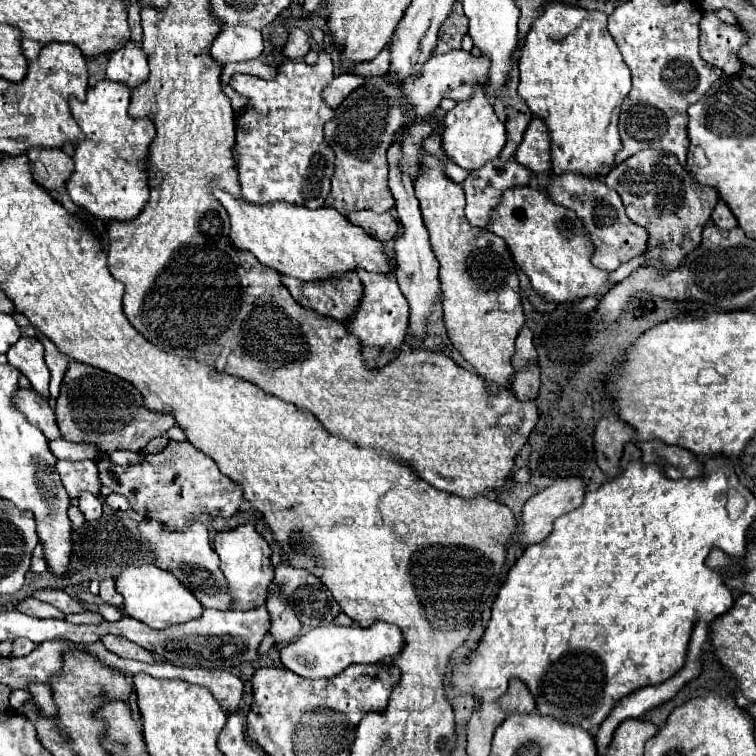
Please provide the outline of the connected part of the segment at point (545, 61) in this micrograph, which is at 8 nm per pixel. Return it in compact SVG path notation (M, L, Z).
M545 8L545 12L533 20L519 56L519 96L527 102L535 116L545 120L551 132L553 174L579 172L595 176L605 164L613 162L621 148L617 118L621 102L629 90L631 74L615 40L607 32L607 16L603 12L583 8Z

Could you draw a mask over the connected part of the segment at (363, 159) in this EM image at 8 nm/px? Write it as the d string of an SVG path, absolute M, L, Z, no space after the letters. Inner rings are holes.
M453 50L449 54L437 54L431 56L423 66L419 74L407 76L401 82L393 82L387 76L375 76L373 80L369 80L367 84L363 84L361 88L355 88L335 110L335 116L325 124L325 142L333 148L335 152L335 174L331 178L331 190L325 200L325 206L333 207L343 216L347 216L349 212L355 210L373 210L377 214L389 212L395 206L395 200L389 192L389 164L387 164L387 150L395 140L395 134L399 132L399 128L403 128L407 124L407 120L411 120L411 114L415 118L427 118L443 98L451 98L451 100L467 100L471 96L471 84L473 82L481 82L485 84L487 80L487 70L489 70L489 58L487 56L479 56L475 58L473 54L465 52L465 50Z

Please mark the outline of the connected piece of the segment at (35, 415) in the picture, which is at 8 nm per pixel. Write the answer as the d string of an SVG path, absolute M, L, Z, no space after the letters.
M19 388L17 396L13 396L13 402L17 404L17 410L47 436L47 440L61 438L55 412L49 408L47 400L43 400L33 388L27 388L27 390Z

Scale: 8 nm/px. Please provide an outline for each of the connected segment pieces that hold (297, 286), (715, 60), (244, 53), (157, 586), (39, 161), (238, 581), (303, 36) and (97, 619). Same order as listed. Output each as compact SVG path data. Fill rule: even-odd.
M345 272L319 282L303 282L293 276L281 274L281 282L301 306L307 306L339 322L347 320L353 314L363 292L355 272Z
M703 12L699 30L699 50L703 60L721 68L725 74L733 74L743 68L737 60L737 50L747 40L741 28L721 22L713 12Z
M225 26L211 46L211 54L217 62L241 62L261 56L263 38L255 28L245 26Z
M145 564L145 566L127 566L117 578L115 578L115 586L117 592L123 596L123 608L125 614L145 622L149 628L167 628L171 624L181 624L181 622L189 622L201 616L203 606L199 604L199 600L185 590L179 580L165 570L159 570L153 564Z
M29 148L27 158L31 162L35 182L47 190L61 188L73 170L71 156L67 156L61 148Z
M245 524L235 530L229 530L229 532L217 532L213 548L221 558L221 570L227 580L227 592L233 598L233 608L251 610L251 608L263 606L265 598L267 598L267 590L273 582L273 566L269 560L271 548L255 532L255 526Z
M293 28L289 34L289 40L283 48L283 54L289 56L289 60L301 60L307 56L307 52L311 50L311 42L309 42L309 34L301 28Z
M87 610L87 612L81 612L81 614L67 614L65 620L73 622L73 624L101 624L103 616L95 610Z

